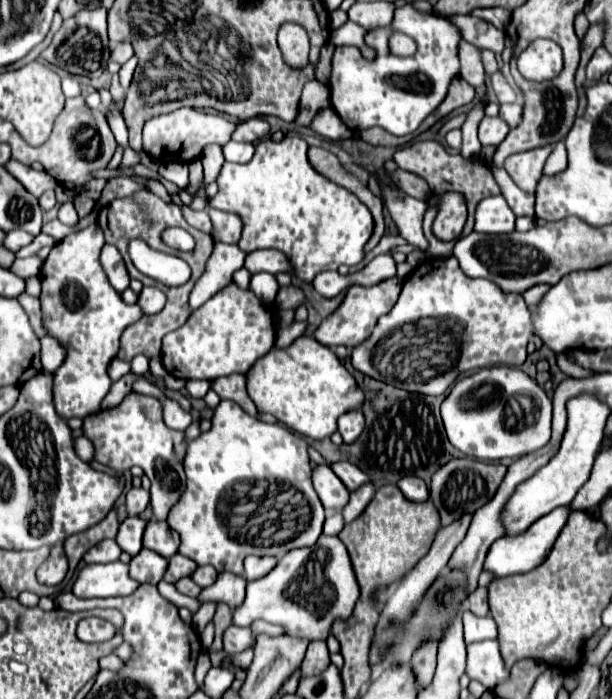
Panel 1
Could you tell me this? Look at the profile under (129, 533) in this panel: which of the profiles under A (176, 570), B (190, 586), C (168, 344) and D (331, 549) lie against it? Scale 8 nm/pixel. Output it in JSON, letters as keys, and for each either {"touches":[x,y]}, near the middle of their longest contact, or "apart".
{"A":"apart","B":"apart","C":"apart","D":"apart"}

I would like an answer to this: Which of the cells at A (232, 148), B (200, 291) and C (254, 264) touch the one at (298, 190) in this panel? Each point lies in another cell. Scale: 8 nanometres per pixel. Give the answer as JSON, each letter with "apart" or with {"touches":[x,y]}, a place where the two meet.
{"A":{"touches":[245,162]},"B":{"touches":[241,249]},"C":{"touches":[280,252]}}

